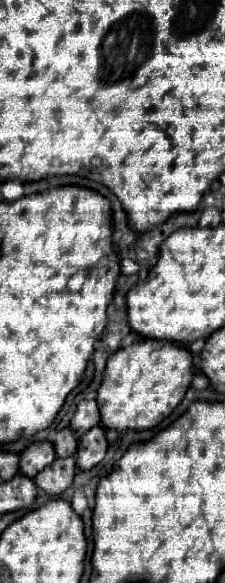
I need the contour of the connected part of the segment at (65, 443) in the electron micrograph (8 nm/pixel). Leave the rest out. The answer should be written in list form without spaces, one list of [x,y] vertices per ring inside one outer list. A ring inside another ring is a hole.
[[[62,428],[62,430],[54,432],[50,440],[56,446],[56,456],[58,458],[68,458],[68,456],[76,454],[76,450],[78,450],[78,438],[74,436],[72,428]]]

